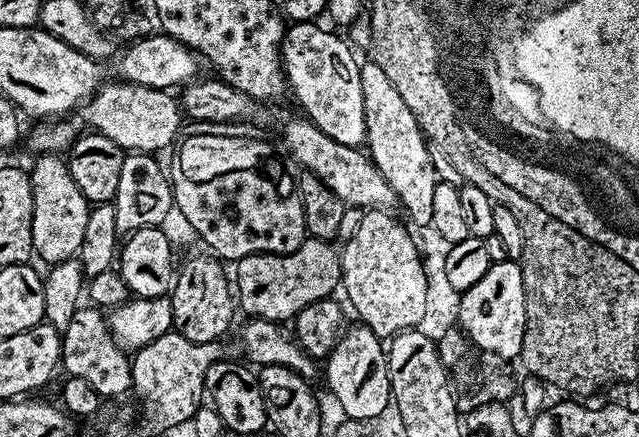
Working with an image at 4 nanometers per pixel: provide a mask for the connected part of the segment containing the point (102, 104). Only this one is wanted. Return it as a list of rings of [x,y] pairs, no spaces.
[[[101,83],[83,105],[84,120],[89,129],[110,138],[110,142],[120,148],[149,154],[159,153],[159,148],[164,148],[172,139],[177,139],[176,131],[180,128],[180,120],[182,121],[182,109],[171,91],[141,84],[115,83]]]

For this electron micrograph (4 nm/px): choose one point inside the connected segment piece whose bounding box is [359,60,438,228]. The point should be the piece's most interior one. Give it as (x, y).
(394, 142)

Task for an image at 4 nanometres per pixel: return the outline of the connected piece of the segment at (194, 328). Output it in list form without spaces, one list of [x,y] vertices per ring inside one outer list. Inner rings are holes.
[[[215,255],[192,256],[184,265],[179,265],[170,289],[172,299],[171,327],[190,342],[214,342],[225,335],[232,324],[234,288],[230,276],[224,273],[225,265]]]

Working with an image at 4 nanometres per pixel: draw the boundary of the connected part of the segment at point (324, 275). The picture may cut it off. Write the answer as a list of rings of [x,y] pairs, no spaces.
[[[308,236],[289,255],[263,252],[235,261],[234,288],[239,309],[241,306],[251,317],[288,322],[314,301],[329,299],[342,282],[340,252],[333,246],[331,241]]]

